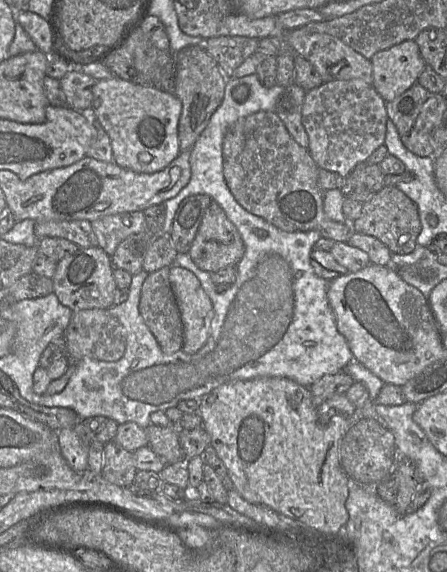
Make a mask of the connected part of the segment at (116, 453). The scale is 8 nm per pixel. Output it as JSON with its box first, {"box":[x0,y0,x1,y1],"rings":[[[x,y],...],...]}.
{"box":[102,440,137,487],"rings":[[[114,440],[104,445],[102,477],[106,481],[126,487],[135,480],[137,471],[133,452],[127,451]]]}

